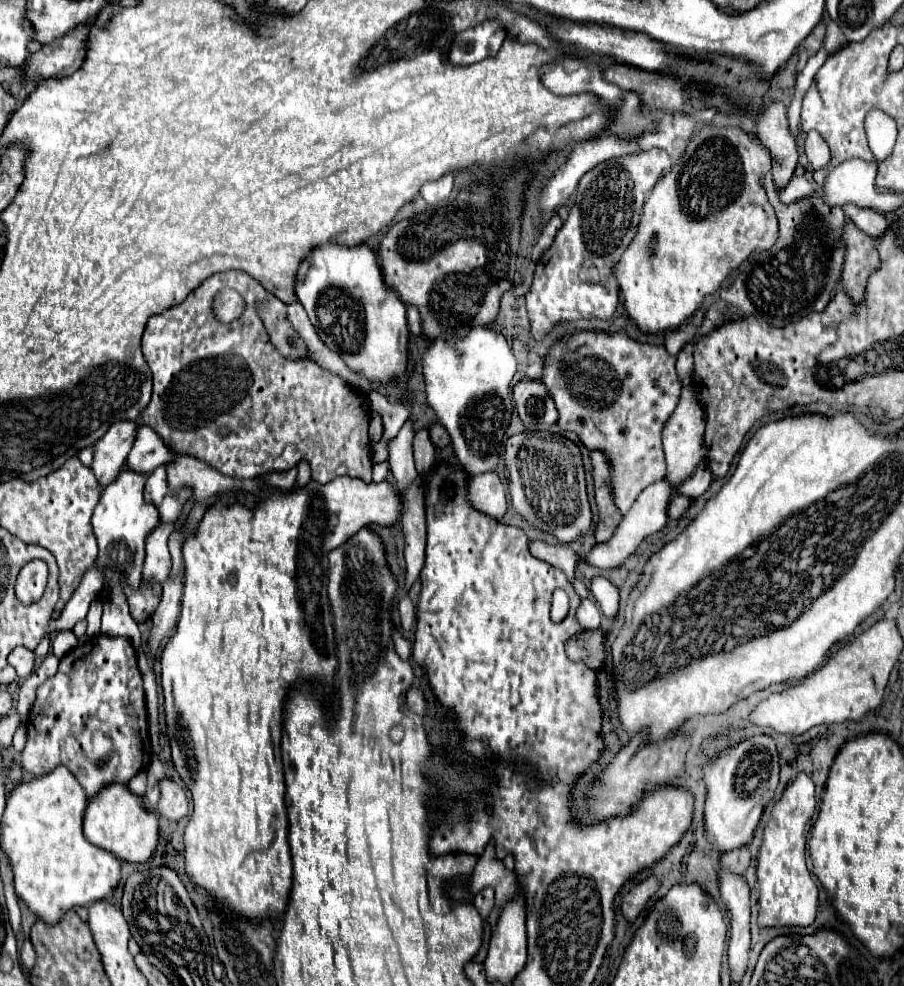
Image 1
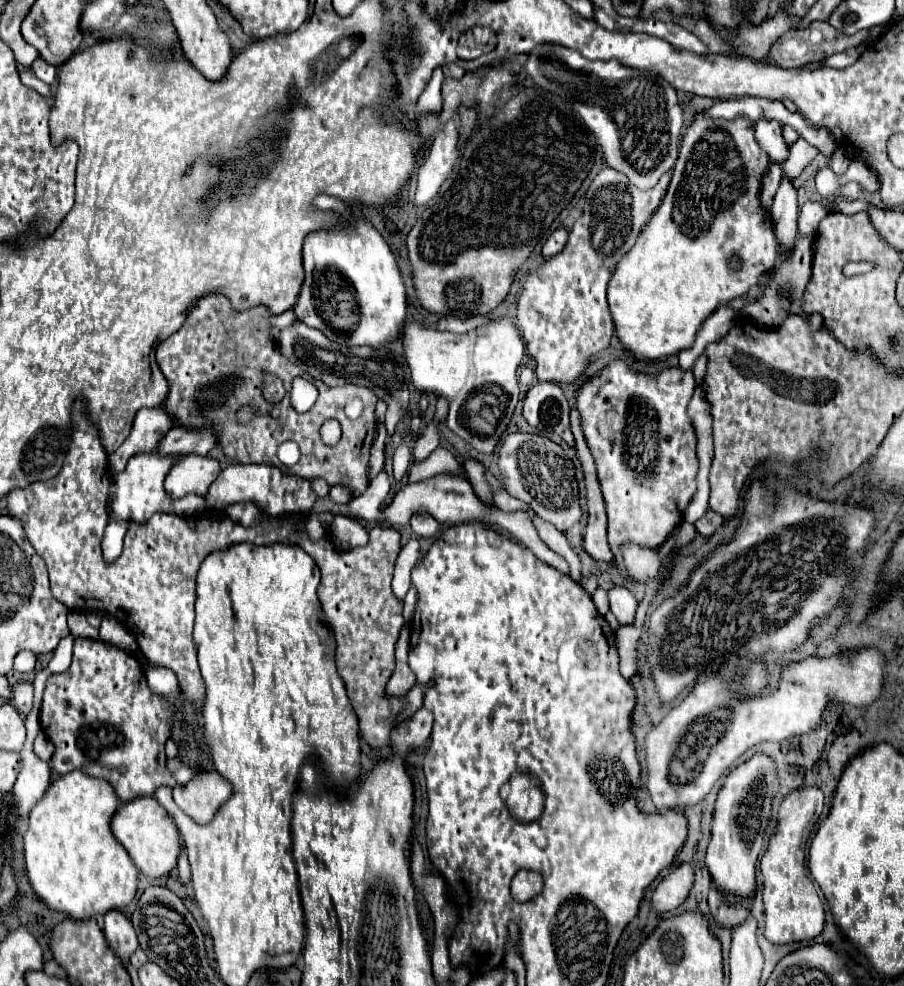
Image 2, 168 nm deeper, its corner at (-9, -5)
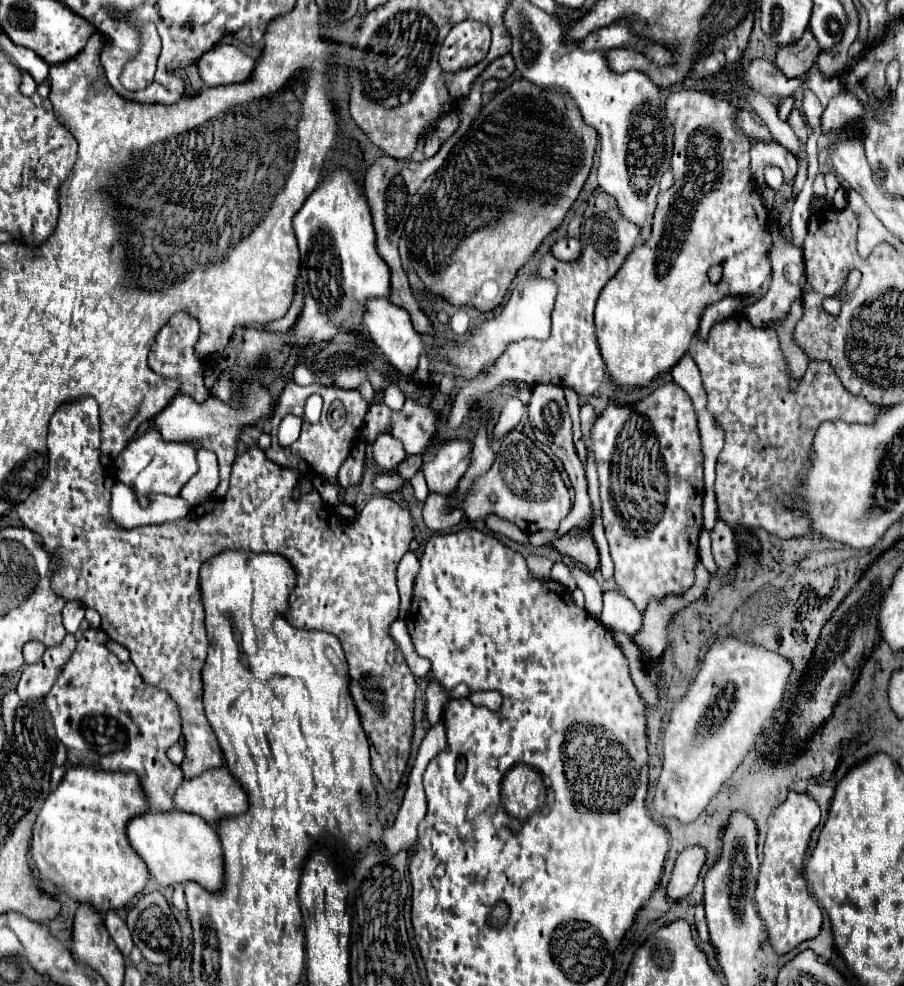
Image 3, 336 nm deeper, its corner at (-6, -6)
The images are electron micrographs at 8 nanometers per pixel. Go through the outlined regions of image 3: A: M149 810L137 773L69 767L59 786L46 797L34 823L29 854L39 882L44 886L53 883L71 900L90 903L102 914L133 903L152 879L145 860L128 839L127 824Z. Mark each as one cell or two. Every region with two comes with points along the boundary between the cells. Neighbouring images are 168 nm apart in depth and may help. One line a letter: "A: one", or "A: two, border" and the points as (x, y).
A: one

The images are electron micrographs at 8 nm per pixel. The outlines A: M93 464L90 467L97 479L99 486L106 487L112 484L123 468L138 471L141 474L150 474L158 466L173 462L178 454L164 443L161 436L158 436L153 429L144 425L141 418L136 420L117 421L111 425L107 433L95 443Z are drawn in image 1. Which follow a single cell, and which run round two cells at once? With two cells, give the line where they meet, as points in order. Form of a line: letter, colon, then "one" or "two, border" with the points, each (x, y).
A: two, border (143, 423), (138, 428), (132, 447), (125, 457), (126, 467)

